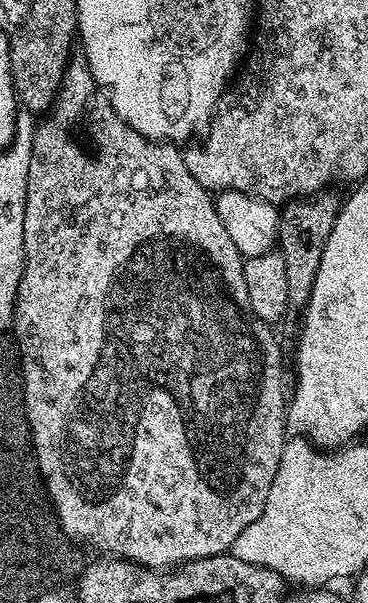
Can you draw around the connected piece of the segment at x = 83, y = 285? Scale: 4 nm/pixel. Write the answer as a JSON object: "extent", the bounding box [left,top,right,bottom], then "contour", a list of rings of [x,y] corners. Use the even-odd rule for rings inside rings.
{"extent":[17,55,287,571],"contour":[[[81,55],[70,56],[53,106],[36,122],[33,131],[31,167],[27,167],[25,249],[29,249],[29,269],[25,269],[25,281],[21,281],[21,301],[17,301],[17,337],[21,337],[21,353],[25,353],[25,377],[29,377],[29,417],[33,417],[33,429],[37,429],[37,453],[41,453],[41,469],[45,469],[45,477],[49,477],[49,489],[53,489],[53,497],[57,497],[57,509],[61,509],[61,521],[65,521],[65,529],[69,529],[73,537],[97,541],[97,545],[101,545],[101,555],[119,557],[122,561],[133,561],[144,569],[158,571],[172,571],[188,561],[230,552],[241,532],[251,527],[251,523],[255,523],[259,515],[263,515],[263,503],[267,503],[267,491],[271,491],[275,471],[279,471],[279,455],[283,455],[287,440],[287,385],[285,389],[285,381],[281,378],[281,345],[273,334],[274,326],[259,319],[259,315],[251,311],[251,299],[247,299],[247,279],[243,279],[243,258],[235,243],[231,243],[231,235],[227,235],[219,219],[214,194],[204,189],[199,179],[195,179],[195,175],[187,171],[185,154],[176,144],[147,139],[123,119],[119,119],[108,96],[91,75],[89,64]]]}

